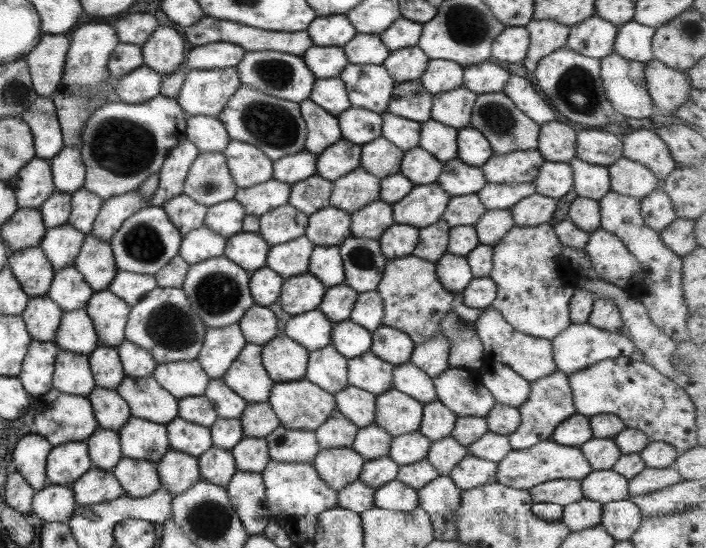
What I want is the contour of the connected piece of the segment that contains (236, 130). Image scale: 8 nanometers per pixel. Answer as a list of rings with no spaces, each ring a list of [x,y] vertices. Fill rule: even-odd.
[[[240,84],[216,118],[224,126],[230,140],[255,146],[272,160],[304,150],[307,129],[296,102],[263,94]]]

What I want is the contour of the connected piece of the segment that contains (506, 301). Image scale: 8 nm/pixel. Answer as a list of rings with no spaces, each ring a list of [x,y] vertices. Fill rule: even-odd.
[[[552,226],[511,227],[492,246],[492,267],[488,277],[495,282],[497,294],[490,307],[521,334],[535,338],[555,338],[570,325],[567,304],[574,286],[567,283],[568,269],[561,264],[562,244]]]

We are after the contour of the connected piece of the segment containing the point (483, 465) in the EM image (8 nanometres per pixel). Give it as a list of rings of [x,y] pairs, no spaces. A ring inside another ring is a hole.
[[[466,454],[453,469],[449,470],[448,477],[460,491],[464,491],[485,483],[496,482],[495,471],[497,471],[497,463]]]

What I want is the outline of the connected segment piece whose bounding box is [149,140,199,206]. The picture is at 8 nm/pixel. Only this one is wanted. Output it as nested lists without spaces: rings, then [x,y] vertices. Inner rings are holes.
[[[187,140],[169,150],[158,172],[158,186],[151,195],[149,204],[161,206],[170,198],[182,193],[189,166],[198,154],[195,145]]]

